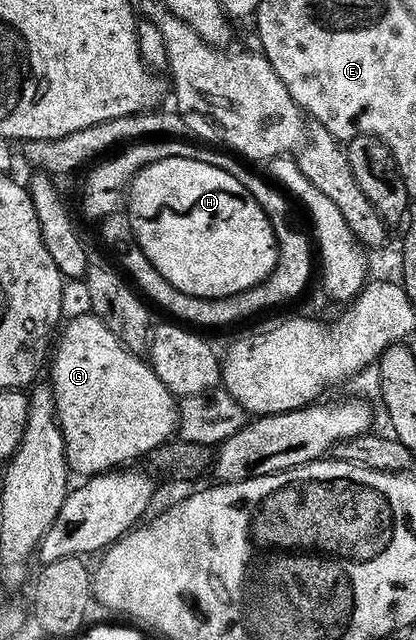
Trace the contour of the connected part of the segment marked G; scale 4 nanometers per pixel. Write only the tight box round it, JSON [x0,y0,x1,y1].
[48,313,178,476]

